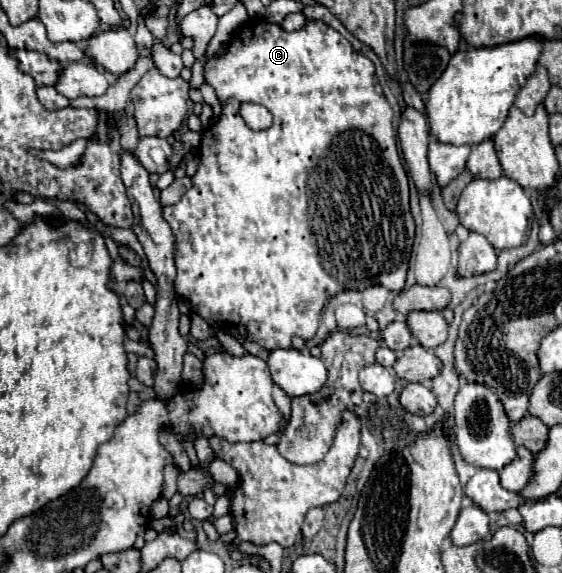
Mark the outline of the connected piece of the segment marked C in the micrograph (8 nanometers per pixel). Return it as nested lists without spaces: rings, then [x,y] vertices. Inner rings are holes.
[[[252,18],[248,20],[248,26],[242,28],[234,38],[232,42],[226,46],[226,52],[224,56],[220,58],[210,58],[206,62],[206,72],[204,72],[204,78],[206,82],[210,82],[216,90],[216,96],[218,100],[222,102],[222,116],[218,118],[216,124],[212,124],[210,128],[204,130],[204,136],[202,136],[202,142],[200,142],[200,164],[198,164],[198,170],[192,178],[192,188],[180,198],[180,202],[176,202],[174,206],[164,206],[164,218],[168,220],[168,224],[172,226],[174,230],[174,236],[176,236],[176,268],[178,268],[178,276],[176,276],[176,292],[184,298],[188,298],[194,306],[196,306],[196,312],[214,328],[220,328],[220,326],[226,326],[226,324],[242,324],[248,332],[248,340],[252,342],[258,342],[260,346],[264,346],[266,350],[276,350],[276,348],[290,348],[290,340],[292,336],[300,336],[302,340],[308,340],[312,336],[316,336],[316,330],[318,330],[318,322],[320,322],[320,314],[322,314],[322,308],[326,304],[328,298],[332,298],[334,294],[342,292],[342,290],[366,290],[370,286],[384,286],[392,292],[400,292],[404,288],[404,282],[406,282],[406,272],[408,272],[408,258],[410,258],[410,250],[412,250],[412,240],[414,240],[414,220],[412,220],[412,214],[410,214],[410,206],[408,206],[408,176],[406,176],[406,170],[400,162],[400,156],[398,156],[397,147],[397,132],[392,126],[392,108],[390,104],[386,102],[386,98],[382,94],[376,94],[374,92],[374,64],[360,52],[356,52],[352,48],[352,44],[338,32],[334,30],[332,26],[328,26],[326,22],[322,20],[308,20],[308,24],[302,28],[302,30],[294,30],[294,32],[284,32],[278,24],[270,24],[266,22],[264,18]],[[242,102],[256,102],[256,104],[262,104],[270,110],[272,114],[272,126],[266,128],[266,130],[252,130],[246,126],[246,122],[242,120],[238,108]]]

